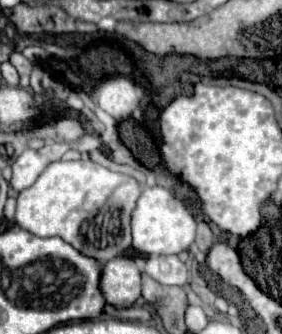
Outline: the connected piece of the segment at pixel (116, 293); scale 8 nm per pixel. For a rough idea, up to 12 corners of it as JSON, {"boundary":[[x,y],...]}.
{"boundary":[[131,257],[103,269],[109,305],[131,307],[141,297],[141,269]]}

